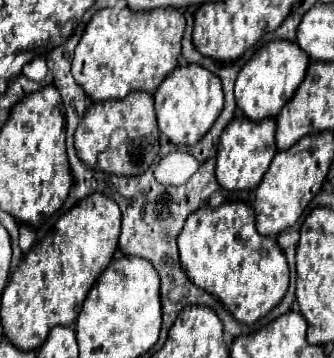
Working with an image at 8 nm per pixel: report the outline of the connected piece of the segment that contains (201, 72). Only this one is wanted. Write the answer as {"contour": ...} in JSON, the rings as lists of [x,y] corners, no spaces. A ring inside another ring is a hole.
{"contour":[[[200,64],[178,66],[170,76],[164,78],[160,88],[154,94],[156,100],[156,118],[160,132],[174,142],[176,146],[196,144],[216,122],[224,106],[224,94],[220,78]]]}

